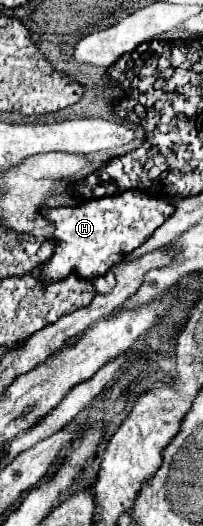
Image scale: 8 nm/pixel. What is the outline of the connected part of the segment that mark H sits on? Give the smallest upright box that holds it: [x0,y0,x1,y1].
[40,190,174,280]

